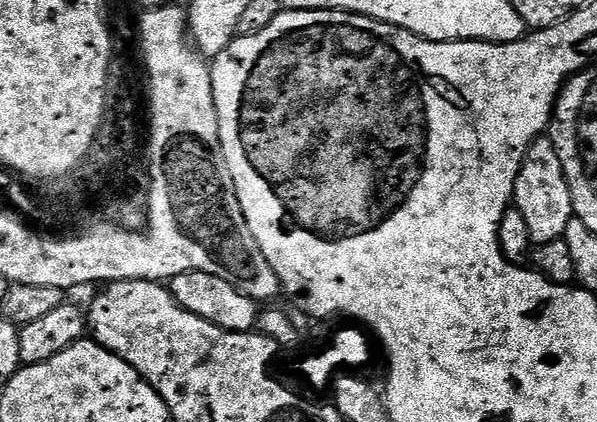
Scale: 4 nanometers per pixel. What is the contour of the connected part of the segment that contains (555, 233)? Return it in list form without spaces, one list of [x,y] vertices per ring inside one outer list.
[[[551,138],[537,139],[526,153],[524,164],[520,167],[516,178],[512,198],[515,210],[520,211],[522,217],[526,217],[526,225],[530,229],[533,244],[539,245],[564,238],[574,212],[570,185],[566,181],[562,161],[558,161],[558,149],[554,149]]]

